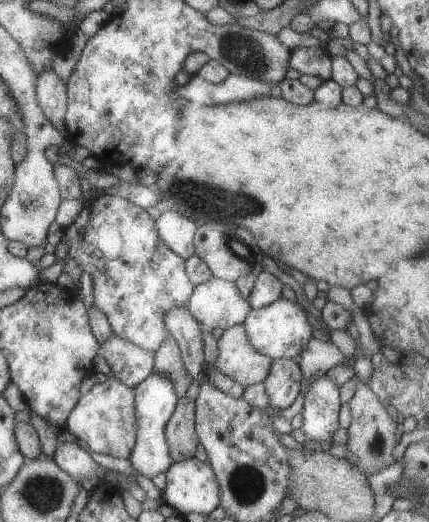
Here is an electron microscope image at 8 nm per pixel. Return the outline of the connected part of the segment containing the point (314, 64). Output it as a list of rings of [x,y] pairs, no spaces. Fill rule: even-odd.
[[[321,47],[293,49],[289,56],[289,67],[300,74],[326,81],[331,78],[330,56],[331,54]]]

